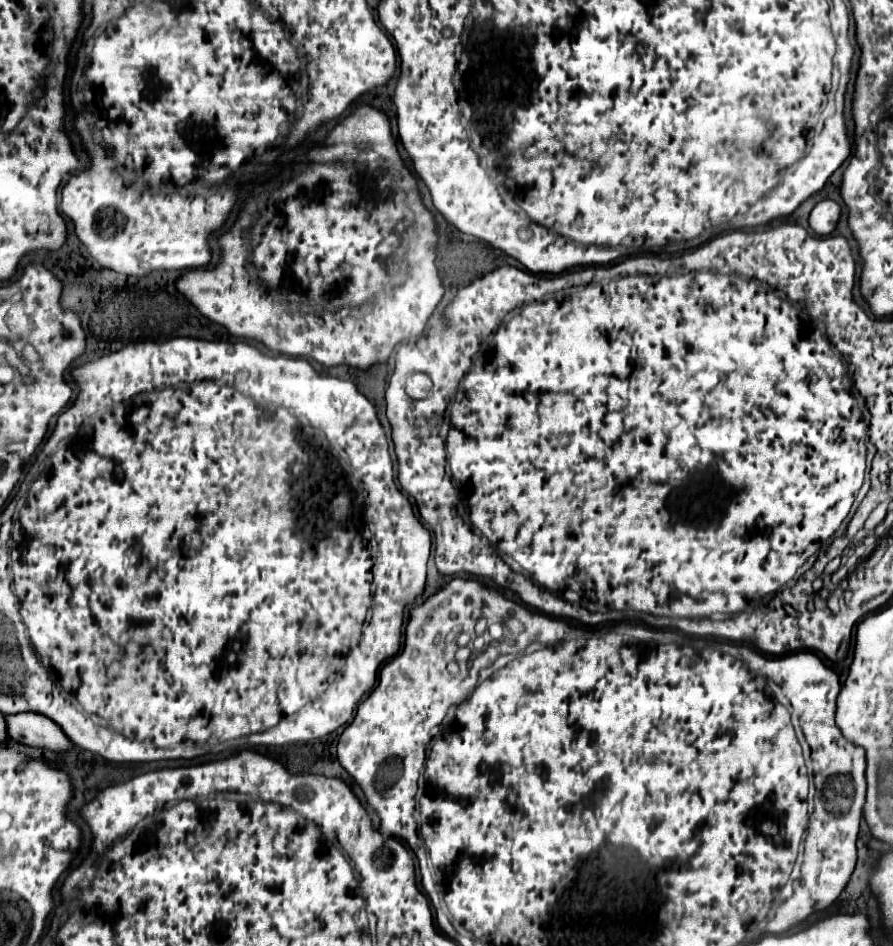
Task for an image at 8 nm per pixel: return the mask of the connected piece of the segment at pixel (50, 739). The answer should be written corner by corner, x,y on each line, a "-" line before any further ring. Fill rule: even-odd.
25,712
17,716
7,716
5,720
7,720
9,736
15,742
35,748
47,748
55,754
65,754
67,750
73,748
73,742
61,732
61,728
53,724
53,720
41,714

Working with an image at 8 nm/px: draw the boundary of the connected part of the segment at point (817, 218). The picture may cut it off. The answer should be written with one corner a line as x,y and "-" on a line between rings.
821,200
815,204
815,208
809,214
809,226
815,234
827,236
835,230
835,224
841,216
841,208
833,200

